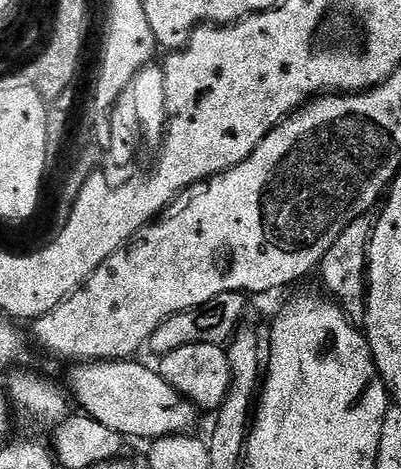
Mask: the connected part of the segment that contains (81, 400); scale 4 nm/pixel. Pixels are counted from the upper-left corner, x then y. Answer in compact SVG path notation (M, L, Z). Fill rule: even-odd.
M114 360L111 362L82 362L72 367L72 399L89 417L99 420L111 432L119 432L126 439L166 438L168 434L192 431L197 422L198 407L181 397L156 369L148 370L141 360Z

